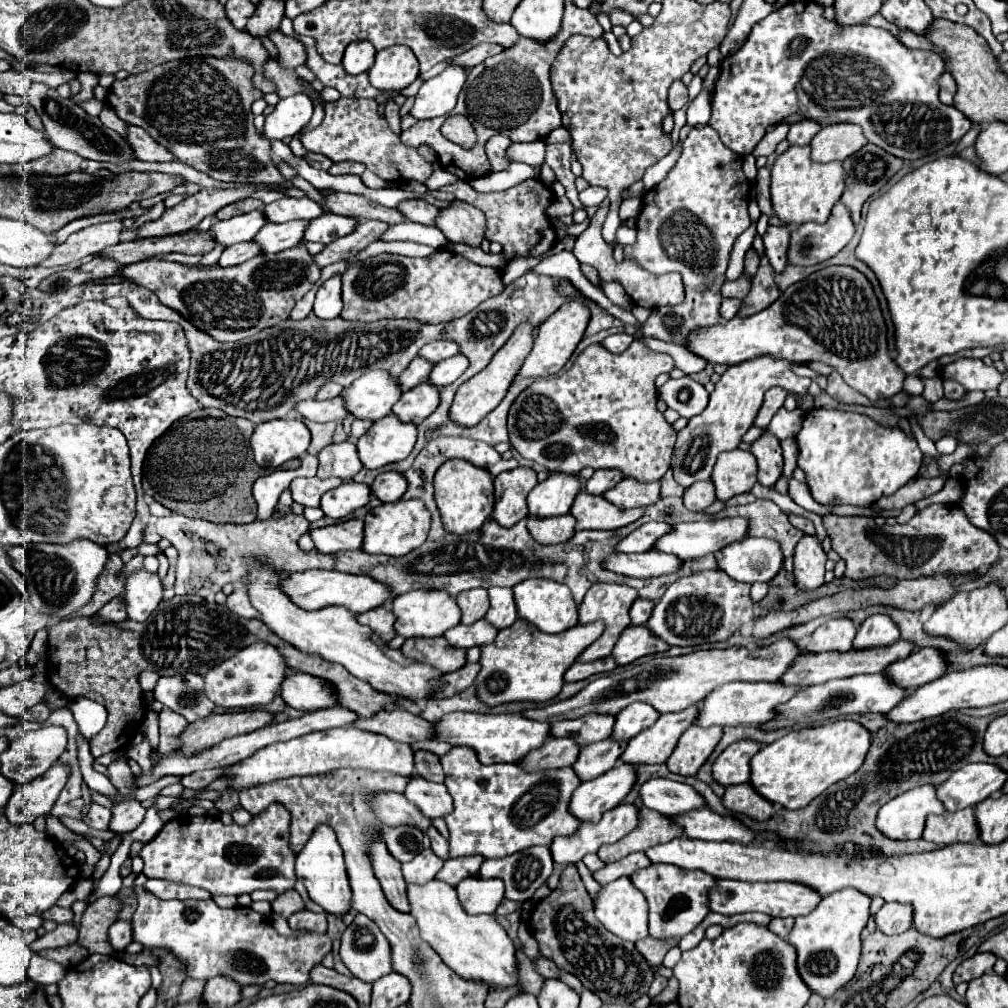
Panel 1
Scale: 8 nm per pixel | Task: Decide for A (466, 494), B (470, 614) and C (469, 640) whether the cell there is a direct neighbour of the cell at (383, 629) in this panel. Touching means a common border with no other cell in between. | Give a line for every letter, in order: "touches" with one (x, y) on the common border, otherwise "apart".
A: apart
B: apart
C: apart

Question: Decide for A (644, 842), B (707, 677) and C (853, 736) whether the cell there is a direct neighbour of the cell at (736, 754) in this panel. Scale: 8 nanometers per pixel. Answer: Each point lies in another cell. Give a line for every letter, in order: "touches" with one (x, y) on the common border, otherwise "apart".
A: apart
B: apart
C: touches (749, 763)

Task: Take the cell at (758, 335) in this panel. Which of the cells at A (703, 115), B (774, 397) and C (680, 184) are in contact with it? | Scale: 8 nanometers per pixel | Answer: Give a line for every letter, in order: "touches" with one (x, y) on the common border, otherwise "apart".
A: apart
B: apart
C: touches (699, 327)

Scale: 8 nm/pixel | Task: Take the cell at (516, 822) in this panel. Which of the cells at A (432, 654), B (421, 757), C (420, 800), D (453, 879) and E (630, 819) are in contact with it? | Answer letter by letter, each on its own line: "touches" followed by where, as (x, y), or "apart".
A: apart
B: touches (442, 769)
C: touches (451, 798)
D: touches (469, 855)
E: touches (565, 835)

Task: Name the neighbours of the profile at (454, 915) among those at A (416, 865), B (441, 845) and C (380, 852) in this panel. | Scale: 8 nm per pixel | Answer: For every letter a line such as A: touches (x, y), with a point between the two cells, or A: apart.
A: touches (420, 884)
B: apart
C: touches (408, 898)

